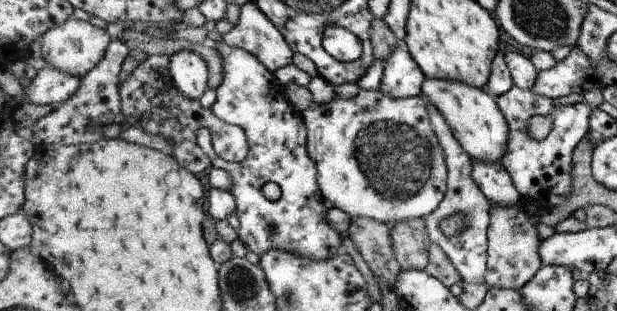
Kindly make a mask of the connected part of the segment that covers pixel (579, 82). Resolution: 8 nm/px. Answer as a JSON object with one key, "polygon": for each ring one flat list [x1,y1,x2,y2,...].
{"polygon":[[575,46,554,68,539,71,532,91,555,99,576,92,586,93,597,85,596,70,592,68,592,62]]}

